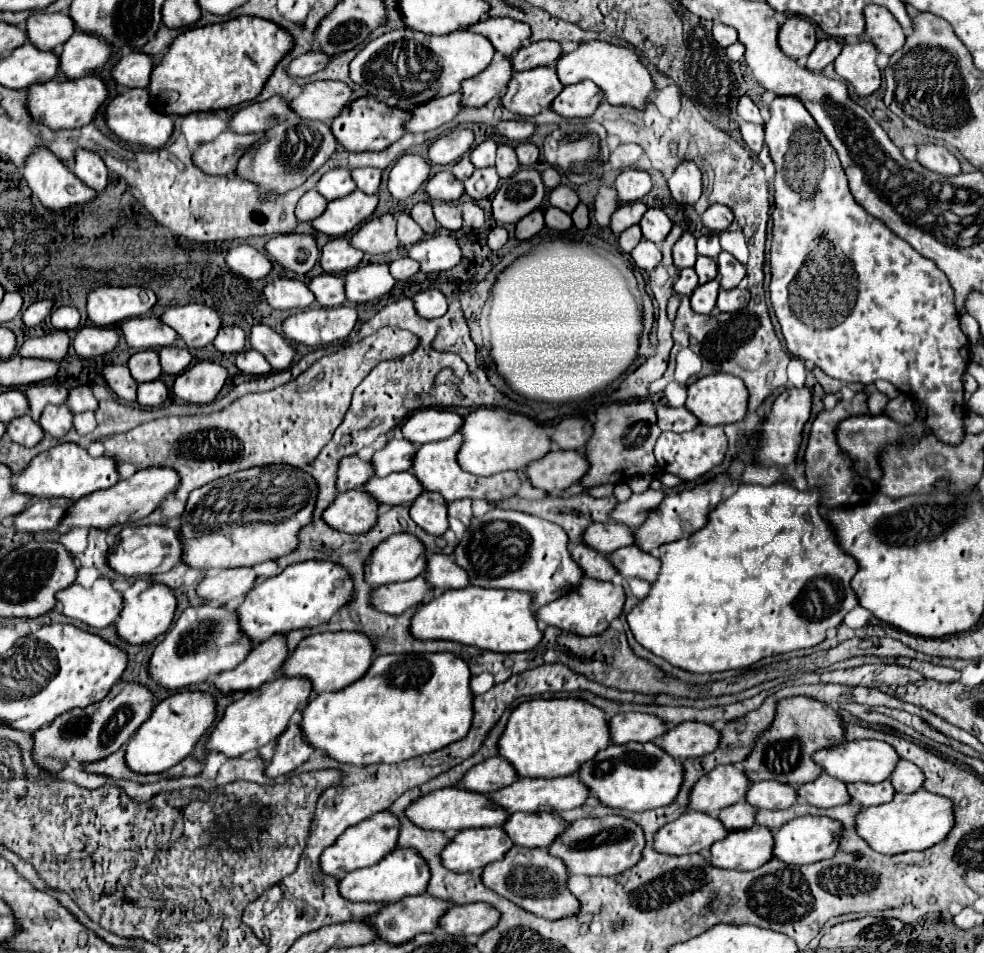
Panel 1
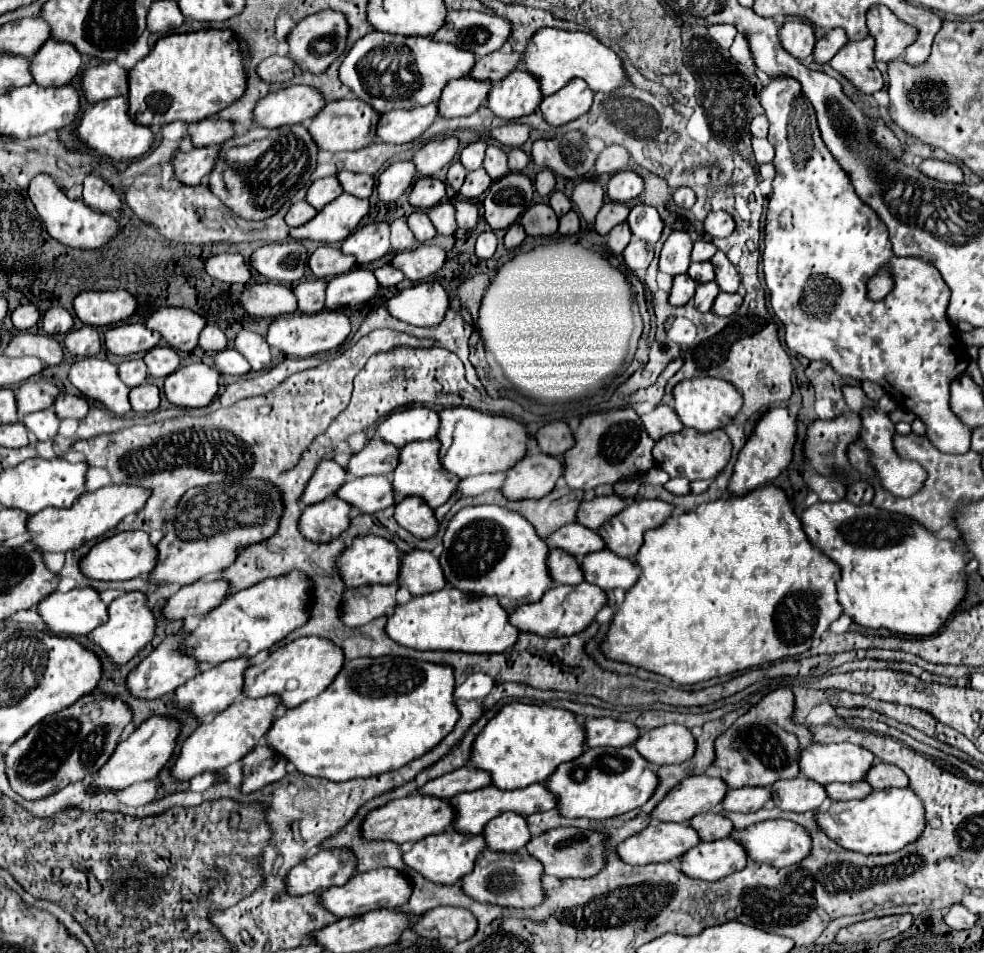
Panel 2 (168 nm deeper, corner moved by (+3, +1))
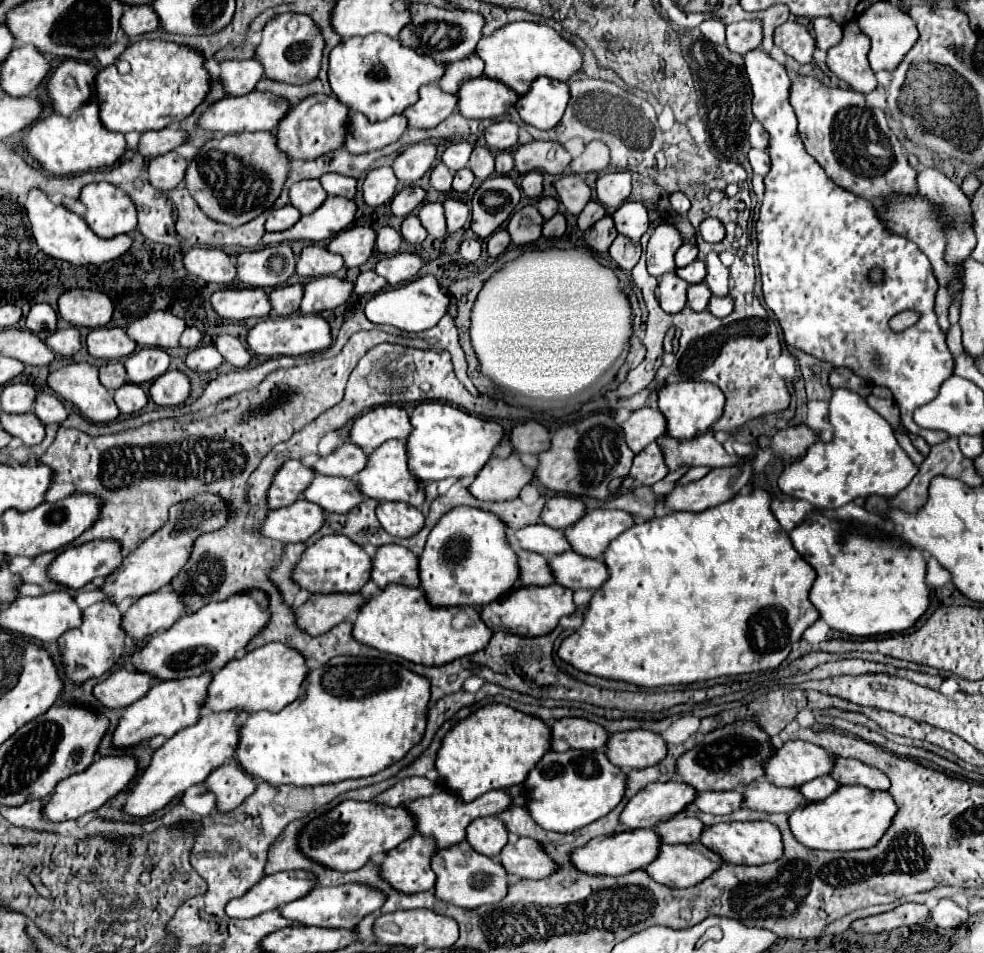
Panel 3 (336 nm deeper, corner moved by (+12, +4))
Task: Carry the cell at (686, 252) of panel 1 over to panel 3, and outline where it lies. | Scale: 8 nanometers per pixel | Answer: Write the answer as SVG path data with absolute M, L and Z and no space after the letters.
M670 224L656 226L648 240L648 248L646 248L648 272L654 278L660 278L662 274L676 270L674 254L682 244L684 244L684 240L674 226L670 226Z

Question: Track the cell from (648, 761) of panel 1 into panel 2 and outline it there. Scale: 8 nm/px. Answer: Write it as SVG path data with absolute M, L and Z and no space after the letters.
M633 745L593 747L587 749L581 757L561 763L545 785L557 795L557 807L561 815L609 819L645 805L653 797L659 785L659 777L651 769L649 761Z

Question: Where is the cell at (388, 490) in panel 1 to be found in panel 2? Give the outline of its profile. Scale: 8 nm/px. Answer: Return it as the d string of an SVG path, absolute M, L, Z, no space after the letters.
M355 477L337 491L337 497L345 499L363 513L377 513L395 505L395 491L389 477Z

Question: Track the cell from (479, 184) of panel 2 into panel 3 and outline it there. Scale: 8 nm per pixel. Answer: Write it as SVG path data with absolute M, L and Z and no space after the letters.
M462 168L462 170L458 170L458 172L454 174L454 184L452 184L452 188L454 188L456 192L468 192L468 188L472 186L472 182L474 182L474 176L472 176L470 168Z

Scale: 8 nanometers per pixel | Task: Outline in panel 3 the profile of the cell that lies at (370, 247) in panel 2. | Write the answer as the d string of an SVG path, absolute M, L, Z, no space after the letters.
M354 226L336 234L326 248L332 254L340 254L344 258L346 268L356 268L362 266L372 256L374 242L376 242L376 232L372 228Z

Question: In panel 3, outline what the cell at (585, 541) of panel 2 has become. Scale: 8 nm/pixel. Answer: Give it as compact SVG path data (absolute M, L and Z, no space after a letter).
M532 524L532 526L520 528L506 538L508 538L510 546L542 554L544 558L552 558L554 554L562 554L568 550L568 542L564 540L564 532L552 530L544 524Z

